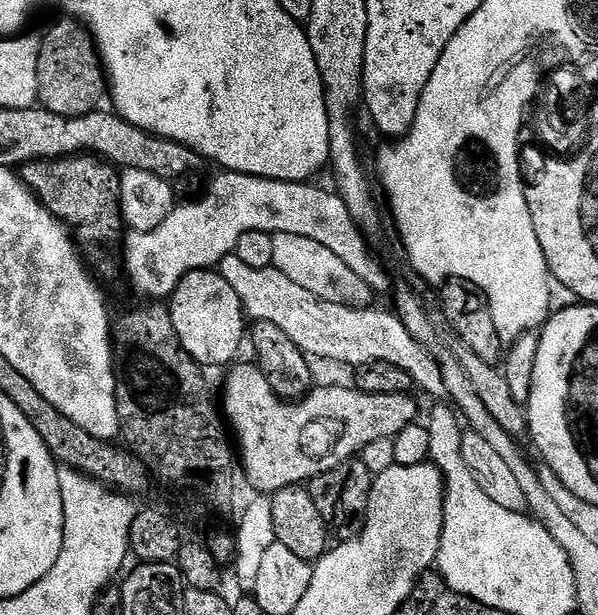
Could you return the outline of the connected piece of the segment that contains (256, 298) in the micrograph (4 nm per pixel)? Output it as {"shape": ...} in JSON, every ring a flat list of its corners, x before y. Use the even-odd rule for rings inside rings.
{"shape":[[236,252,228,253,222,259,219,271,227,284,239,295,239,303,253,321,266,321,279,327,305,352,310,359,318,357,321,361,338,361,341,365,360,367,367,363,391,363,391,367,399,367,399,371,407,371,411,375,414,386,422,389,433,399,448,398,449,392,443,383,441,364,431,352,430,346,420,345,411,339,411,331,403,327,396,312,370,307,352,309,339,303,327,303,311,291,299,287,283,271,260,269,243,263],[430,353,430,354,429,354]]}

